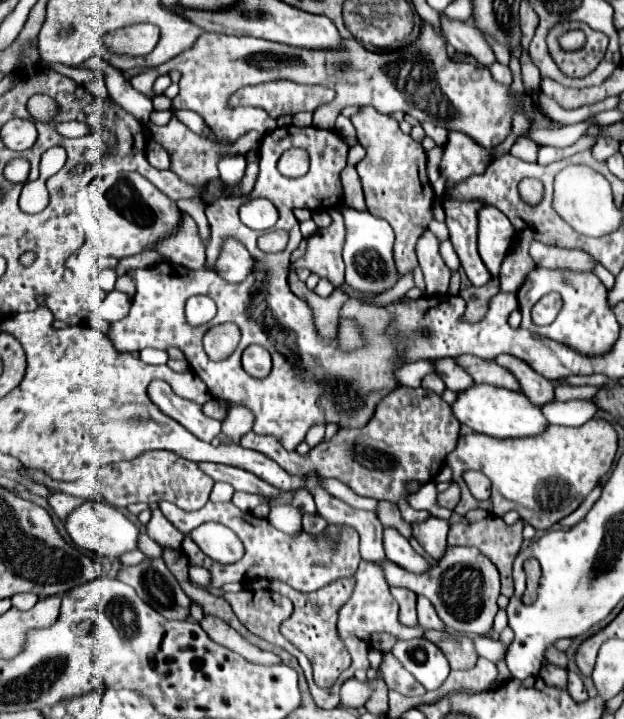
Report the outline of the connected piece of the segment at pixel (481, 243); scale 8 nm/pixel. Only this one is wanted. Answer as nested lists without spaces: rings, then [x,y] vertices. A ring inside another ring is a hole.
[[[482,207],[478,211],[478,251],[494,277],[500,273],[500,265],[514,243],[514,235],[512,223],[500,209]]]

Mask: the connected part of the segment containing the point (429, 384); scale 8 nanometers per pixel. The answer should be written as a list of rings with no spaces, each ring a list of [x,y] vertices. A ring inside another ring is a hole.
[[[436,373],[426,375],[426,377],[422,379],[422,387],[424,387],[424,389],[432,389],[436,395],[442,395],[442,393],[444,393],[444,389],[446,389],[444,381],[442,381]]]

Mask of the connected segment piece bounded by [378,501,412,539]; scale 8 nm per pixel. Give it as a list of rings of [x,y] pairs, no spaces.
[[[380,501],[378,503],[378,519],[384,527],[392,527],[405,538],[411,538],[412,526],[402,519],[398,505],[388,503],[388,501]]]

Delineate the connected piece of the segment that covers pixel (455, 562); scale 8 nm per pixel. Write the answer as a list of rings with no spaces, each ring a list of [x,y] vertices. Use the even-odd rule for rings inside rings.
[[[448,547],[442,561],[422,575],[404,571],[392,561],[384,561],[382,571],[390,587],[408,587],[416,595],[428,597],[448,629],[470,635],[486,635],[492,629],[498,611],[496,599],[500,595],[500,575],[496,565],[476,547]]]

